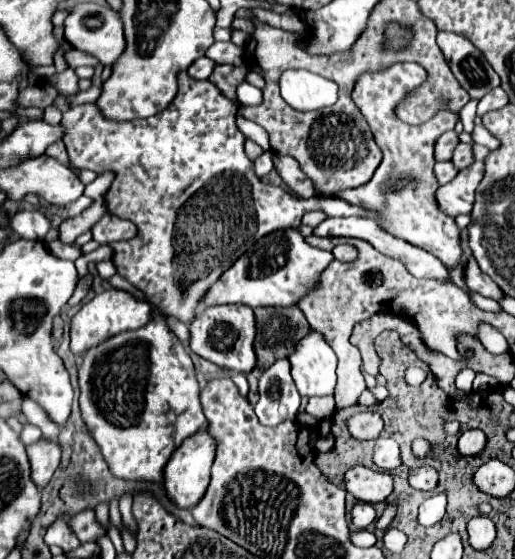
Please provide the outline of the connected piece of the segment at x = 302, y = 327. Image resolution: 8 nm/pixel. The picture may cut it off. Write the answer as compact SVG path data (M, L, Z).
M293 305L293 307L259 307L259 309L255 309L255 317L257 317L257 341L255 341L257 367L246 375L247 381L249 381L249 401L251 403L257 403L259 400L257 387L263 369L273 365L273 361L277 361L277 359L289 357L295 351L295 345L313 331L303 315L303 311L297 305Z

